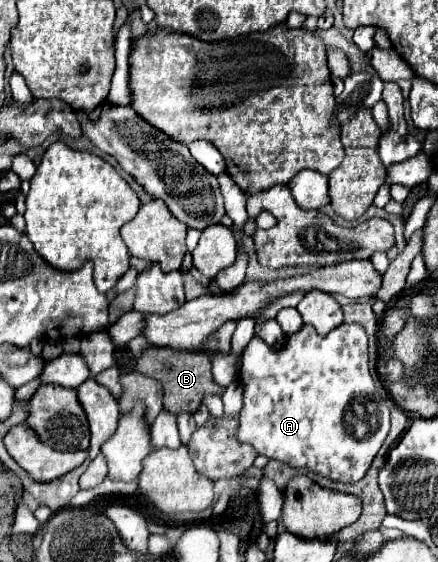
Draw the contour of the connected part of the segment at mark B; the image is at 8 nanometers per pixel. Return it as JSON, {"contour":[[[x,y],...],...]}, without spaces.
{"contour":[[[148,347],[136,359],[138,373],[146,377],[154,377],[164,387],[164,411],[180,415],[180,413],[194,413],[206,393],[222,393],[224,389],[218,387],[210,373],[210,355],[206,351],[178,351],[168,347]]]}

